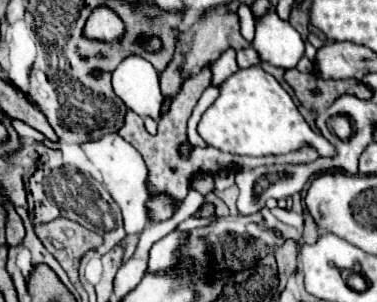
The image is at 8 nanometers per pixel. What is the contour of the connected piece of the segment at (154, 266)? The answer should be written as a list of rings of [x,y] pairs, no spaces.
[[[171,232],[165,238],[161,238],[159,242],[153,244],[151,252],[149,252],[149,264],[147,264],[147,272],[157,272],[161,268],[169,268],[173,266],[175,258],[173,254],[177,252],[181,240],[185,238],[183,232]]]

